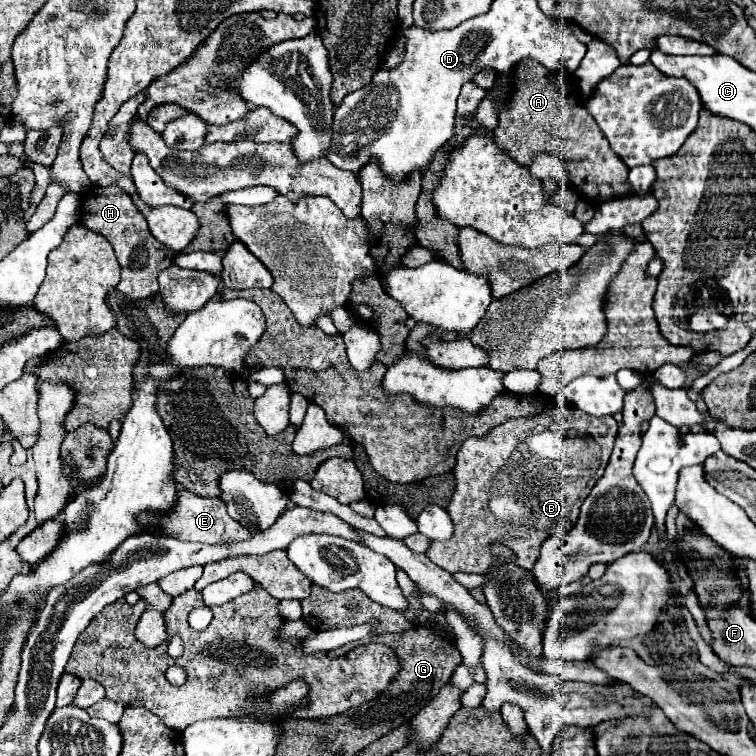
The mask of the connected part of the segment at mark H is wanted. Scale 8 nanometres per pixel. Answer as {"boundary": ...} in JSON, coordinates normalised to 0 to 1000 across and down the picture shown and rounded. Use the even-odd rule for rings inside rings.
{"boundary":[[[119,246],[116,251],[106,254],[106,267],[108,267],[106,296],[127,310],[135,310],[151,325],[153,341],[161,352],[161,368],[153,381],[175,397],[185,397],[185,394],[209,389],[206,368],[214,357],[220,357],[222,352],[230,349],[233,333],[225,331],[222,325],[217,325],[214,320],[209,320],[198,310],[196,296],[193,296],[190,286],[183,280],[183,275],[177,272],[172,257],[167,257],[156,246],[140,246],[140,249]]]}

